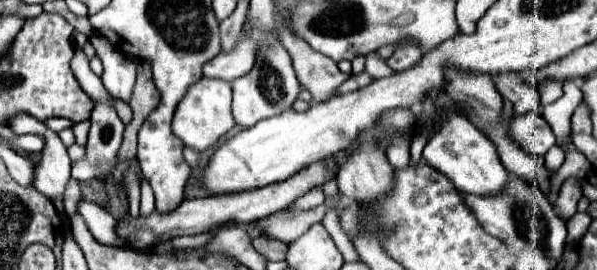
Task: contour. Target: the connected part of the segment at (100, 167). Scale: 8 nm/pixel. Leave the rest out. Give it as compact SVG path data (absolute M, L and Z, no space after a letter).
M98 102L92 110L90 116L92 128L90 128L90 136L88 136L88 144L86 144L86 160L78 160L72 162L72 178L86 182L98 176L112 176L112 170L116 166L116 154L118 148L122 144L122 132L124 132L124 122L118 118L116 108L112 102Z

